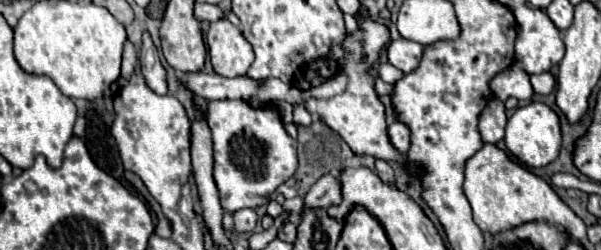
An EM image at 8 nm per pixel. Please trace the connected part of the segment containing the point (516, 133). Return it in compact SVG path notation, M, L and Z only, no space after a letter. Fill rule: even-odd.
M530 102L528 106L516 108L516 112L508 118L506 124L506 136L504 142L508 150L520 158L526 166L532 168L544 168L546 164L554 162L560 154L560 144L562 144L562 134L560 134L560 118L558 114L546 106L544 102Z

